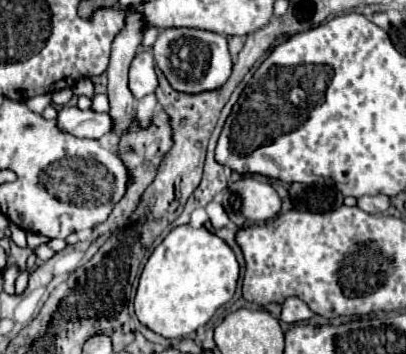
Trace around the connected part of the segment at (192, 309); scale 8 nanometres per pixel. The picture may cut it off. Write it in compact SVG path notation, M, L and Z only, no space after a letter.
M178 226L154 248L142 270L134 300L136 316L144 326L164 338L182 338L204 326L234 296L238 276L236 254L220 236L204 226Z

